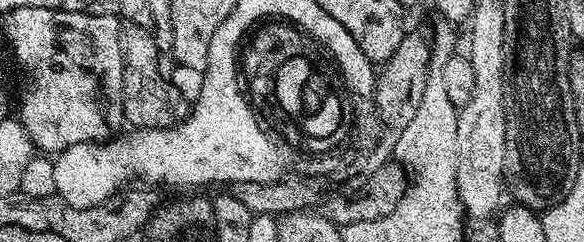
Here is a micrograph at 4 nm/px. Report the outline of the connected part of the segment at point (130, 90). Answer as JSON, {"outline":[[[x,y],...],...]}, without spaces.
{"outline":[[[129,22],[121,25],[122,37],[122,115],[131,129],[170,128],[186,119],[192,107],[191,101],[174,84],[169,84],[158,69],[160,46],[156,38],[144,26]]]}

